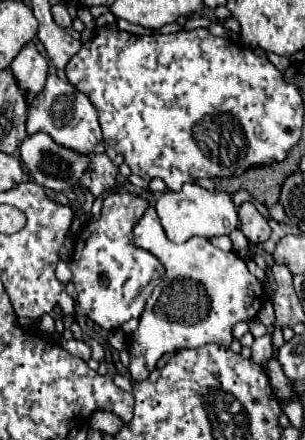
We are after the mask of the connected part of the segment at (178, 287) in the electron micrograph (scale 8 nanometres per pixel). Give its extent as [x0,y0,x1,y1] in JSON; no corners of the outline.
[130,206,264,382]

